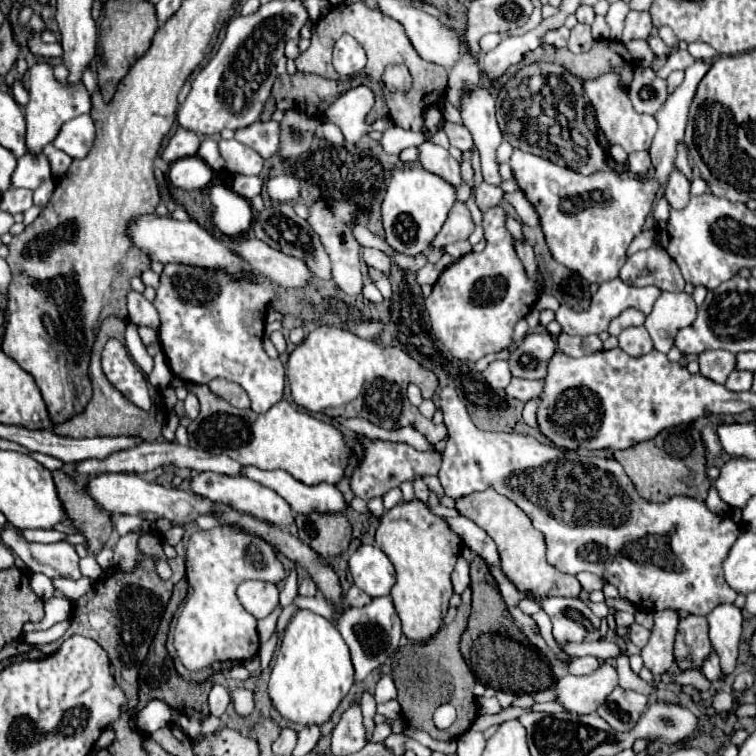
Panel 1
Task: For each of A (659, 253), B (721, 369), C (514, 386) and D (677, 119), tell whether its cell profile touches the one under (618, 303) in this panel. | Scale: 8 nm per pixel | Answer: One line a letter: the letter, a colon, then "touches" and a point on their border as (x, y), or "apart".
A: touches (637, 287)
B: apart
C: apart
D: touches (608, 280)

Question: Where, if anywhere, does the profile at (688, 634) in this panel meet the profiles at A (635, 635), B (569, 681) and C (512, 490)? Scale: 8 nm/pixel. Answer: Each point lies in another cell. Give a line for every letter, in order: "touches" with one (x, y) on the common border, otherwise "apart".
A: apart
B: apart
C: touches (698, 615)

